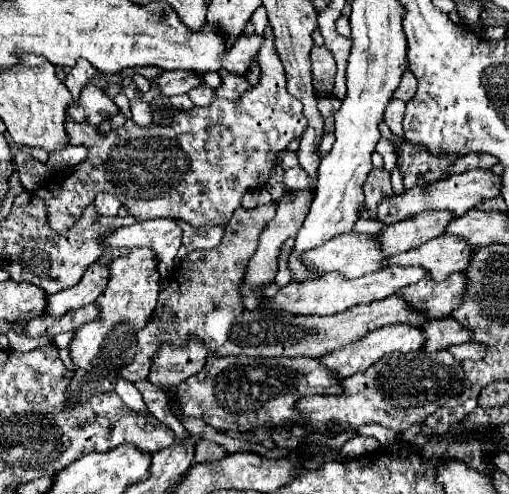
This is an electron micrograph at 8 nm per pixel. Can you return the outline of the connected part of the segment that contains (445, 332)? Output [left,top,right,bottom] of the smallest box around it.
[422,319,472,351]

